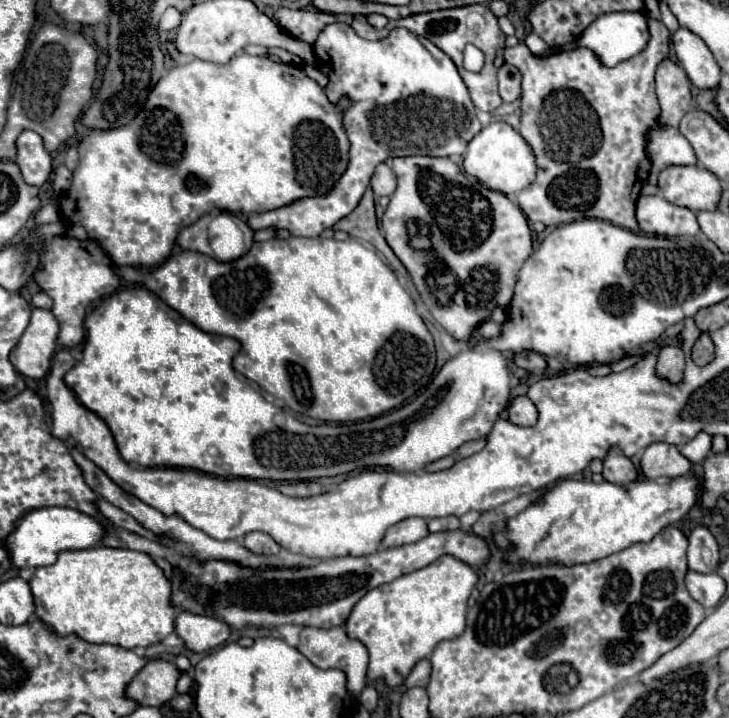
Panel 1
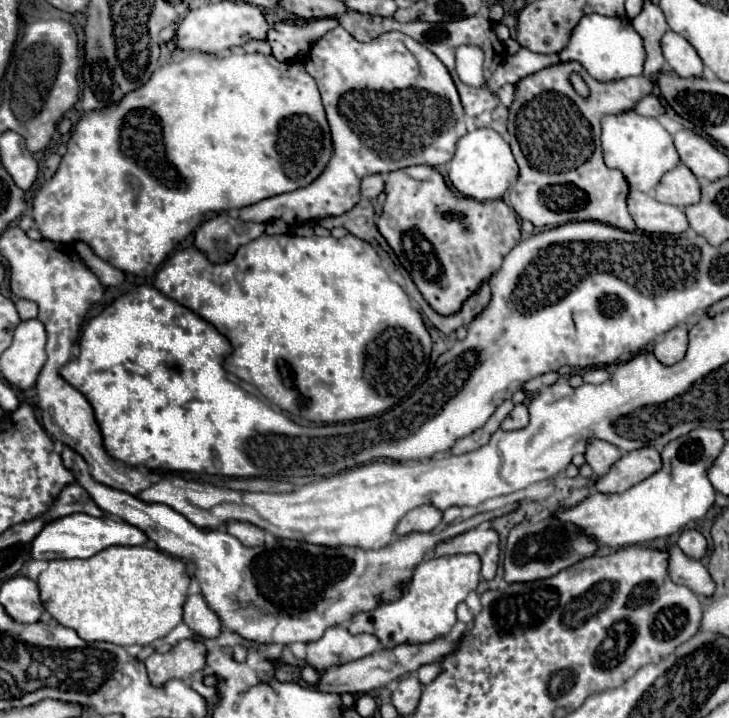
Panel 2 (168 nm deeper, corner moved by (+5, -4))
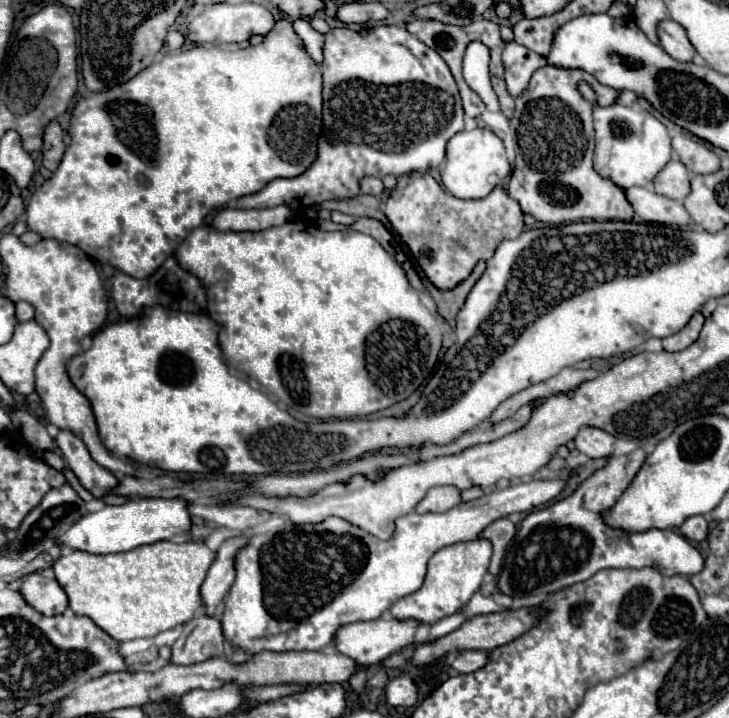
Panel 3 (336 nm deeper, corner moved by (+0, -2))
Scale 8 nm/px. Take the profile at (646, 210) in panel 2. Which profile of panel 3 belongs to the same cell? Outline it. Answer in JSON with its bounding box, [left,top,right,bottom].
[626,188,690,228]

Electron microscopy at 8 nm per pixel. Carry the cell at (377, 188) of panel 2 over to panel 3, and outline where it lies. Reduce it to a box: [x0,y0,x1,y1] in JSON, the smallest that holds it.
[360,178,384,196]

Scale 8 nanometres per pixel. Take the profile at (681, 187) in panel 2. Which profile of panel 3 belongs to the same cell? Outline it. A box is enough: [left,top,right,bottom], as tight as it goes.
[654,160,690,200]

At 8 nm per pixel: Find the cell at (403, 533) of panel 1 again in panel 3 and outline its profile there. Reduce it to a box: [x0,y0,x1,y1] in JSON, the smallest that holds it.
[416,486,460,512]

